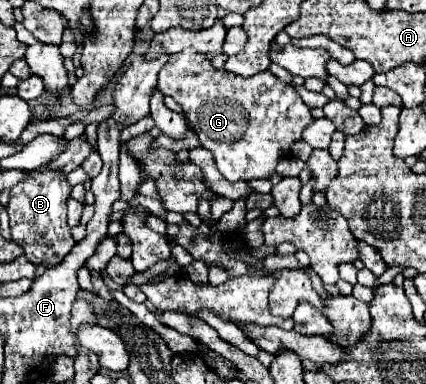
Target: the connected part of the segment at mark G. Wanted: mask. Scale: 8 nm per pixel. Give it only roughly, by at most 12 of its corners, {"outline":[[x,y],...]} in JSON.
{"outline":[[195,50],[157,88],[231,182],[269,178],[315,122],[269,70]]}

